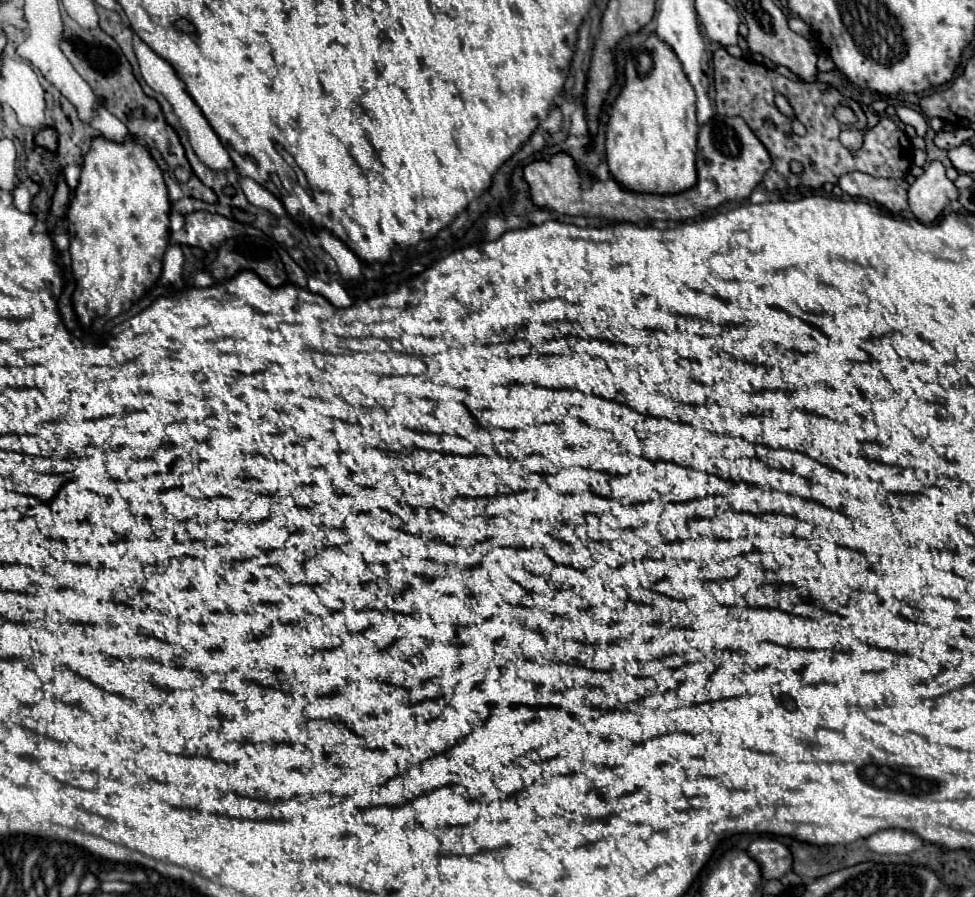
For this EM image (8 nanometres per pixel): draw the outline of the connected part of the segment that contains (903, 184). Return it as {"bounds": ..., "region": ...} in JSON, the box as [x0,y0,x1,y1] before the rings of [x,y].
{"bounds":[839,171,907,213],"region":[[[861,171],[847,173],[839,179],[839,187],[851,197],[863,197],[877,201],[891,213],[901,213],[907,209],[907,181],[905,179],[881,179]]]}

